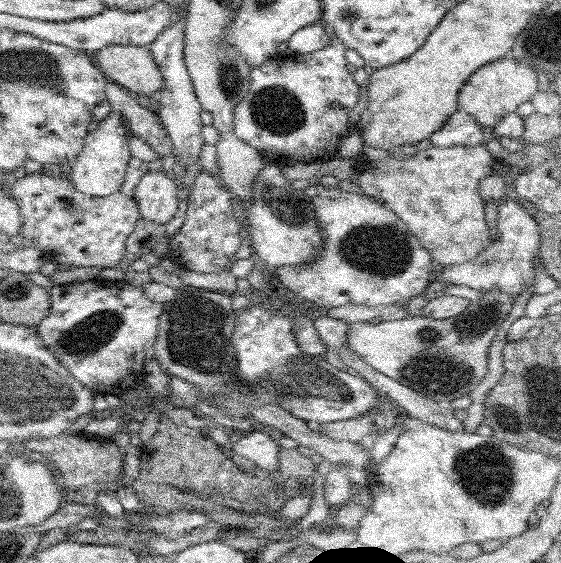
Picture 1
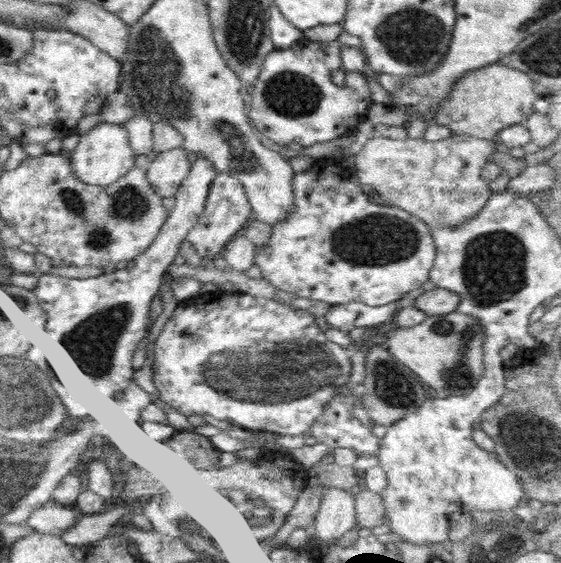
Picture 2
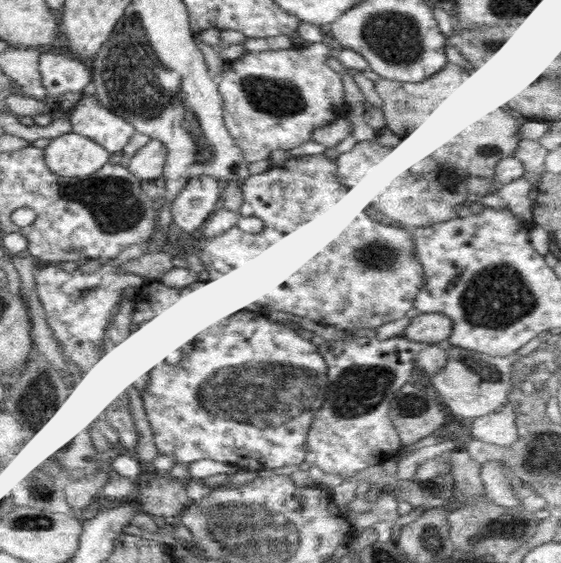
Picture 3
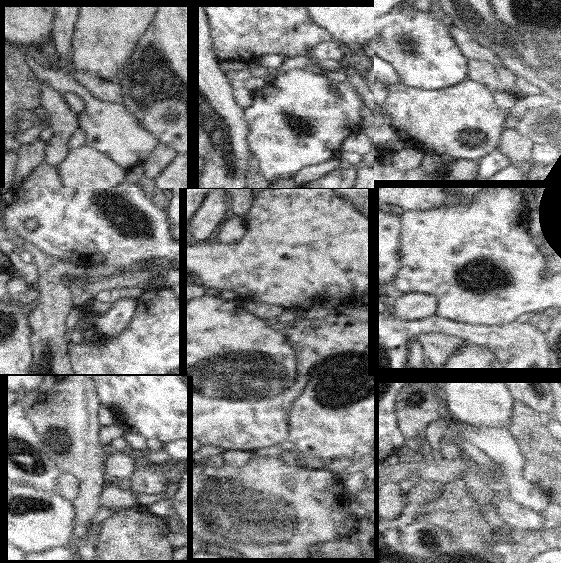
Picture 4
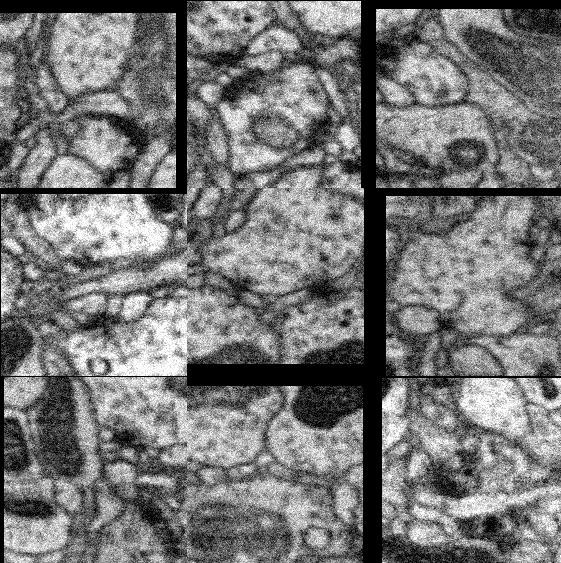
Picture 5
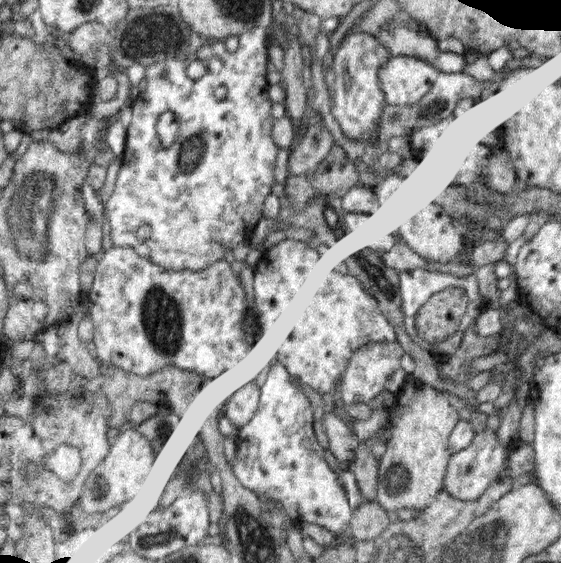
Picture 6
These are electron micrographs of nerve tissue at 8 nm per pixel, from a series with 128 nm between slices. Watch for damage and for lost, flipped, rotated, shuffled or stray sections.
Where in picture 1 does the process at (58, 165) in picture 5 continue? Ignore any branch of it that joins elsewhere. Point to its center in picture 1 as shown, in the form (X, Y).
(100, 171)

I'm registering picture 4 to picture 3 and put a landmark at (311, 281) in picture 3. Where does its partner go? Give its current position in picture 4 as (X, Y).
(293, 270)

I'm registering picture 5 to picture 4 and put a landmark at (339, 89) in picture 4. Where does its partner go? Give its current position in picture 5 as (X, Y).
(311, 82)

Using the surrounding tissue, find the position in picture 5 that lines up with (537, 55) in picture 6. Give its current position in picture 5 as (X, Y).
(17, 61)

